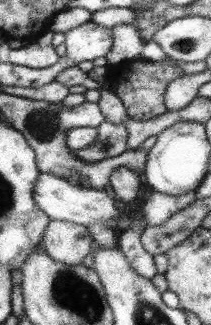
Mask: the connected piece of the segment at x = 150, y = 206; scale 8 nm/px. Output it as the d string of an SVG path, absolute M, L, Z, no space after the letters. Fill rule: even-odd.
M152 190L145 197L141 207L146 228L160 226L163 222L167 222L173 214L180 212L188 203L192 202L195 195L192 190L186 194L181 194L181 196L168 196Z

